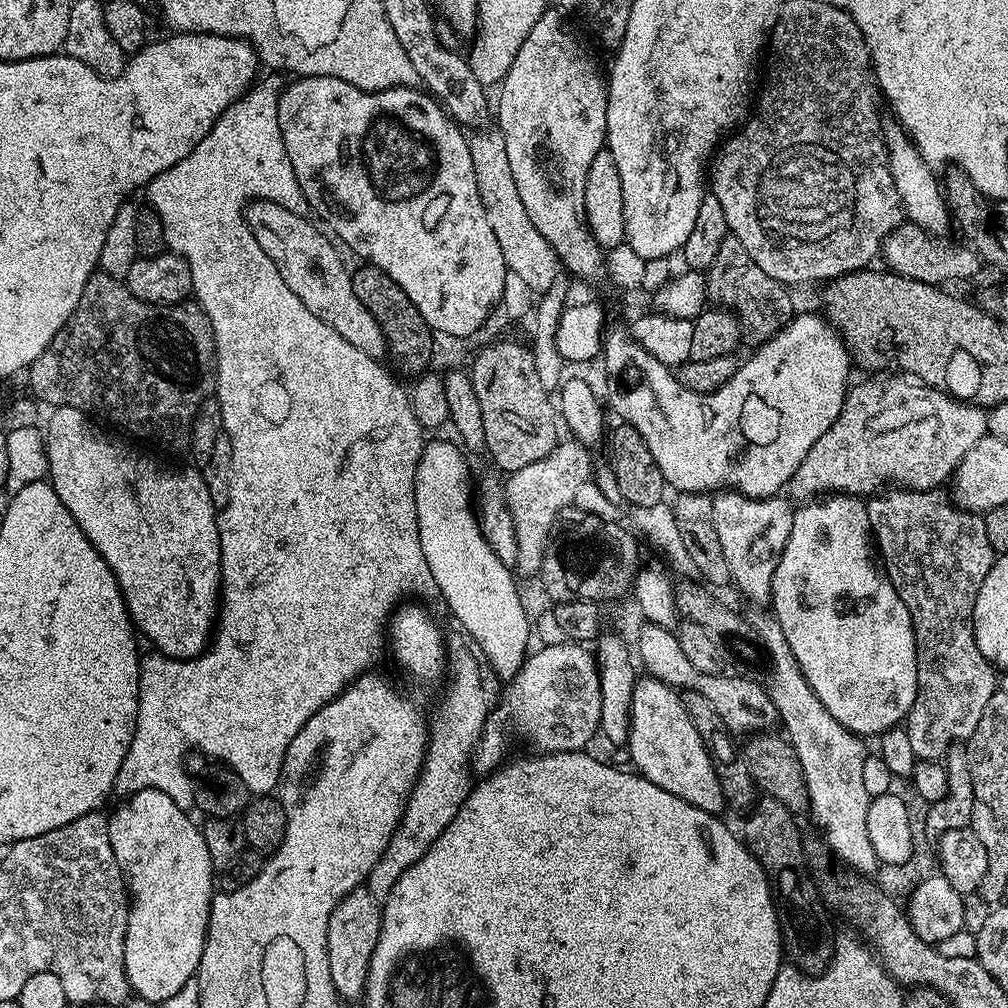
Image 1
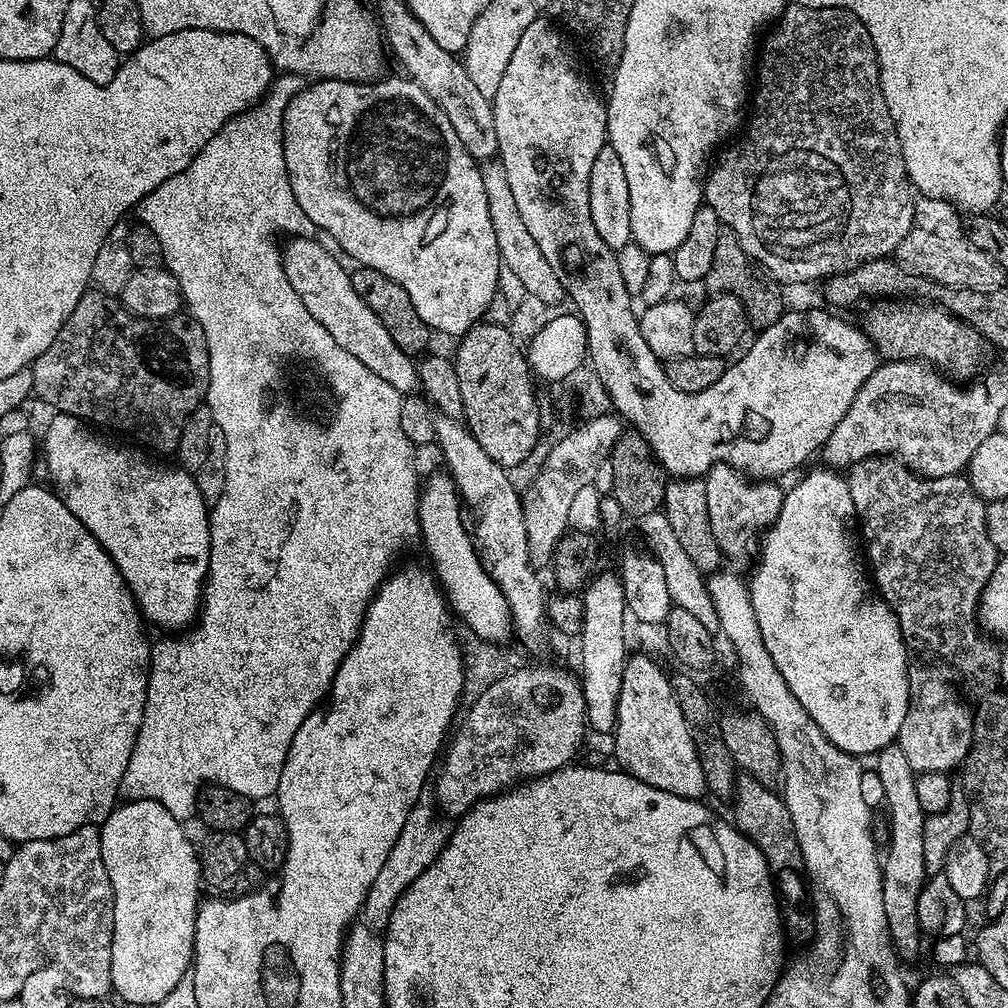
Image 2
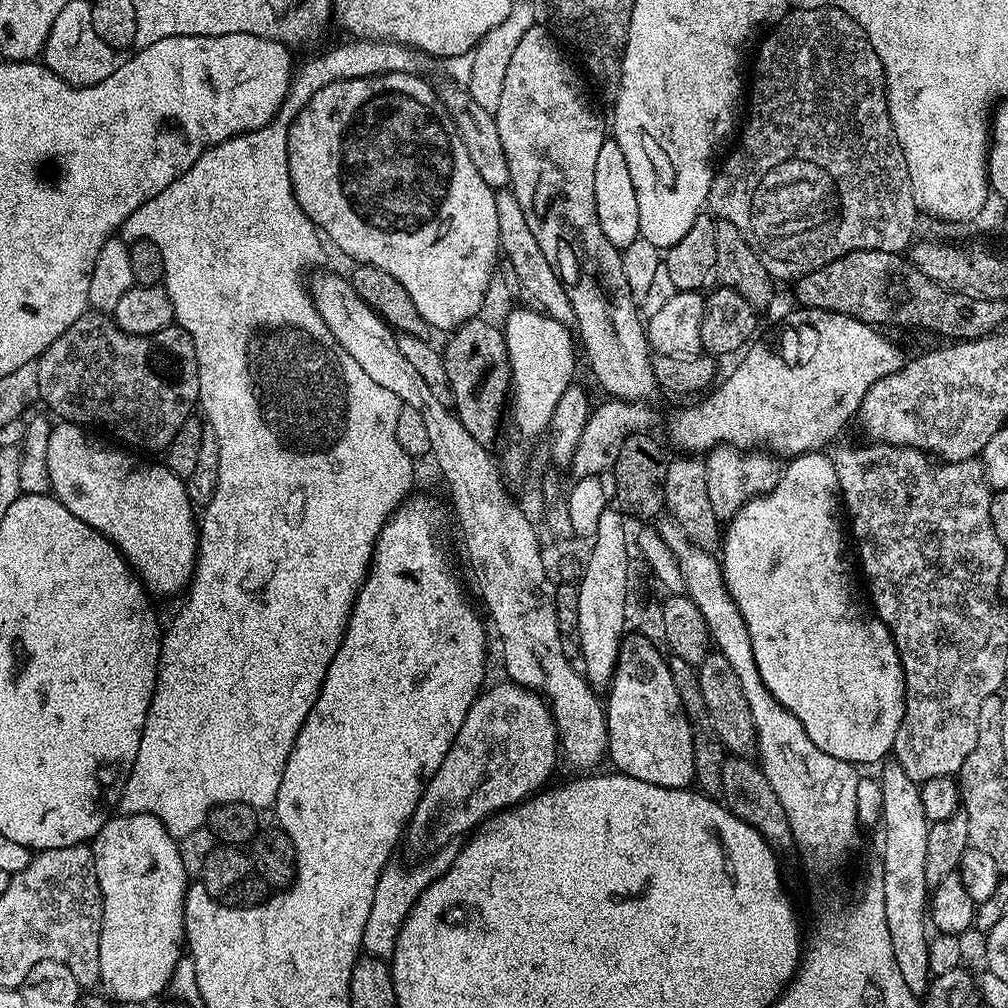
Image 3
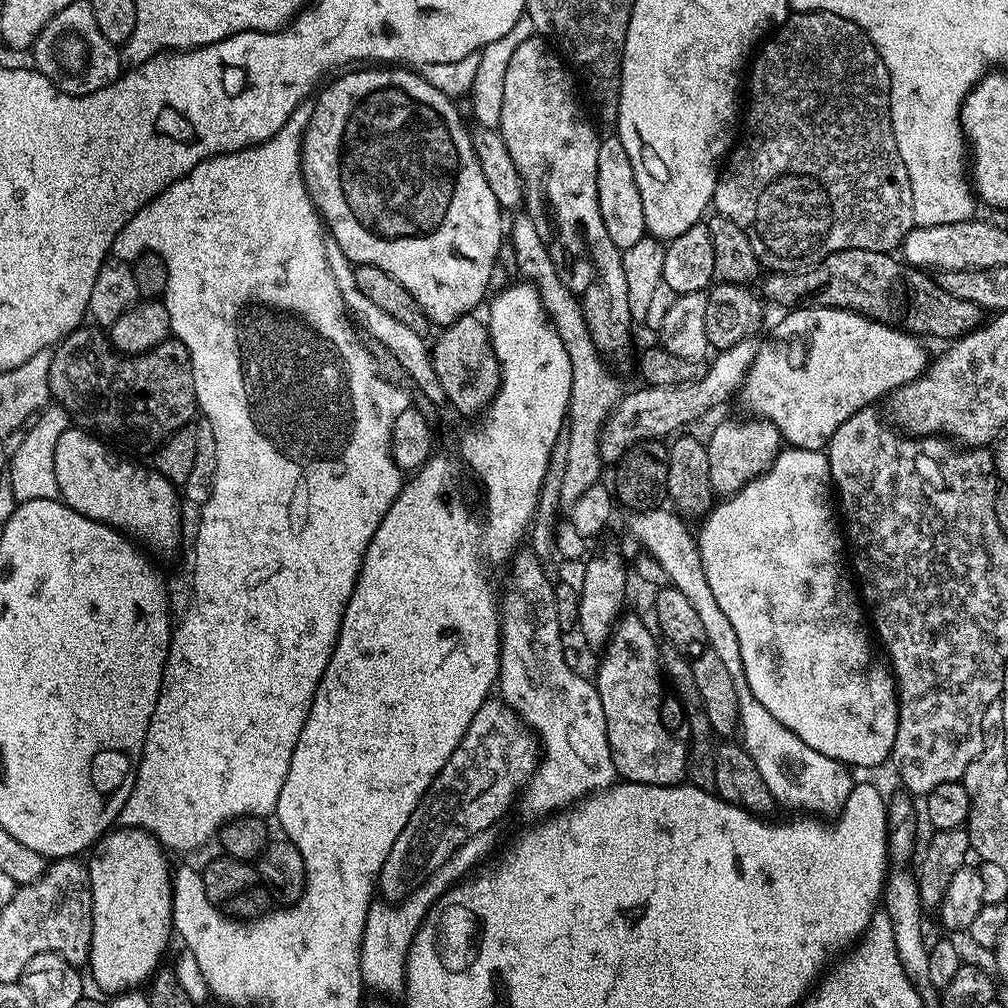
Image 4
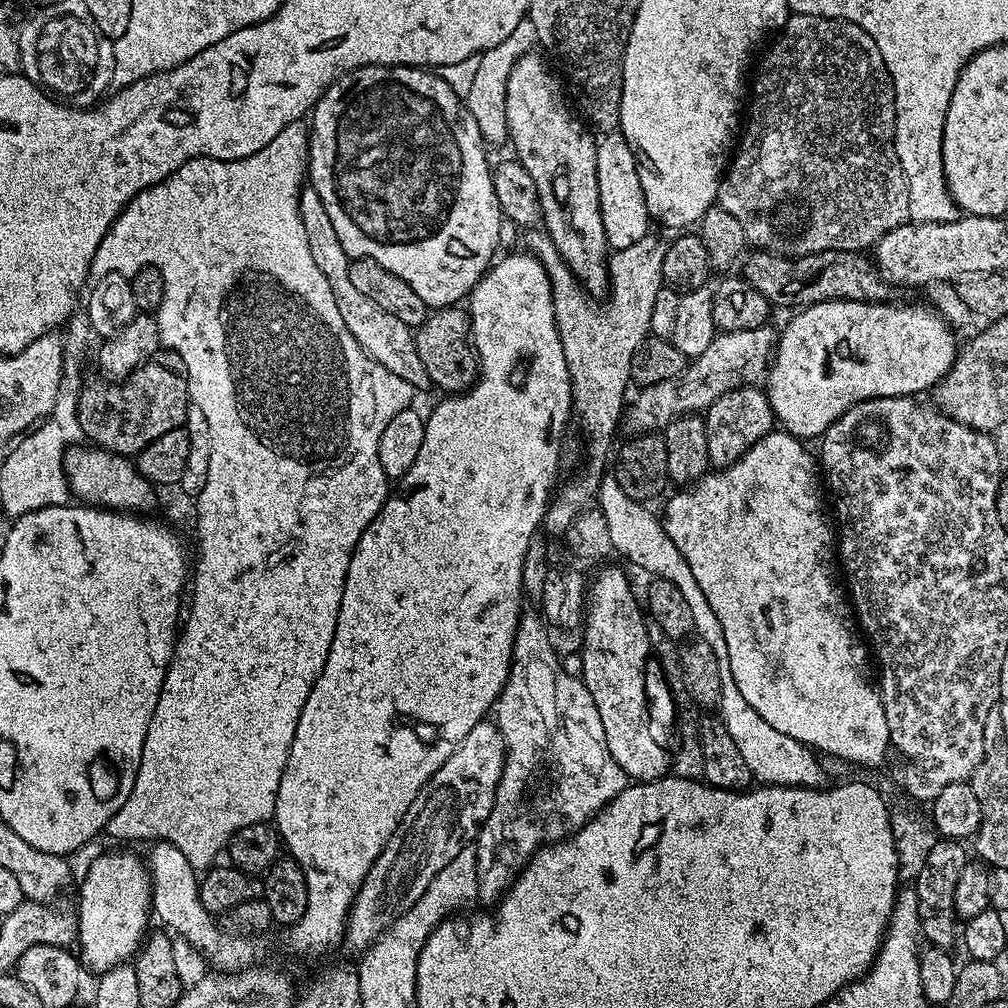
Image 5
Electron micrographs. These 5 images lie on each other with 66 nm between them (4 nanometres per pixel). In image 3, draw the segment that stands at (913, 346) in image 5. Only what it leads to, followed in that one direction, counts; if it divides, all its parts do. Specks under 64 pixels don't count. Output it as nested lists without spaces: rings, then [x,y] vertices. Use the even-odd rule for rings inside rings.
[[[803,306],[797,307],[795,310],[797,312],[790,313],[773,332],[766,333],[761,340],[759,338],[753,339],[747,345],[746,351],[739,357],[739,359],[741,358],[740,365],[724,381],[722,381],[723,379],[719,381],[719,384],[721,383],[720,388],[713,387],[707,393],[709,396],[705,400],[700,400],[697,404],[692,404],[689,408],[684,408],[681,412],[673,414],[672,421],[668,424],[668,436],[672,439],[673,446],[680,448],[676,450],[684,454],[707,454],[712,449],[720,447],[721,444],[730,444],[734,448],[745,450],[752,450],[757,446],[766,446],[767,451],[775,454],[777,457],[791,458],[803,456],[806,452],[818,452],[827,449],[827,444],[847,426],[848,419],[851,416],[853,419],[859,413],[862,406],[862,398],[866,398],[866,390],[870,390],[870,386],[874,386],[874,382],[878,382],[878,378],[886,378],[886,374],[894,374],[894,370],[900,368],[902,355],[900,356],[899,350],[880,333],[883,331],[879,327],[867,324],[861,320],[855,320],[846,314],[838,314],[837,312],[828,312]]]

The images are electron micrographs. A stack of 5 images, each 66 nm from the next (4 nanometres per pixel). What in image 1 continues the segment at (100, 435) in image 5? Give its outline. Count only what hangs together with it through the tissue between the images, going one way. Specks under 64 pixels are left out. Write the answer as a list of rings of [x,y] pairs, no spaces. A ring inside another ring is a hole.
[[[97,270],[86,282],[74,314],[26,369],[27,376],[37,401],[52,408],[77,408],[89,418],[105,420],[140,440],[157,444],[164,452],[180,452],[188,448],[197,410],[216,387],[216,339],[199,304],[147,304],[130,294],[123,279]]]

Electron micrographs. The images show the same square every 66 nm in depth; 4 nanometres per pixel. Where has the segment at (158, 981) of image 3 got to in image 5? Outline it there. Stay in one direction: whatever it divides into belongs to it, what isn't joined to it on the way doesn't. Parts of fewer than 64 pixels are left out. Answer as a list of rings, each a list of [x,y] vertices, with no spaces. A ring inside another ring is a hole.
[[[108,852],[88,868],[80,884],[78,907],[78,959],[93,974],[108,972],[135,957],[149,931],[152,911],[152,878],[145,861],[132,852]]]

